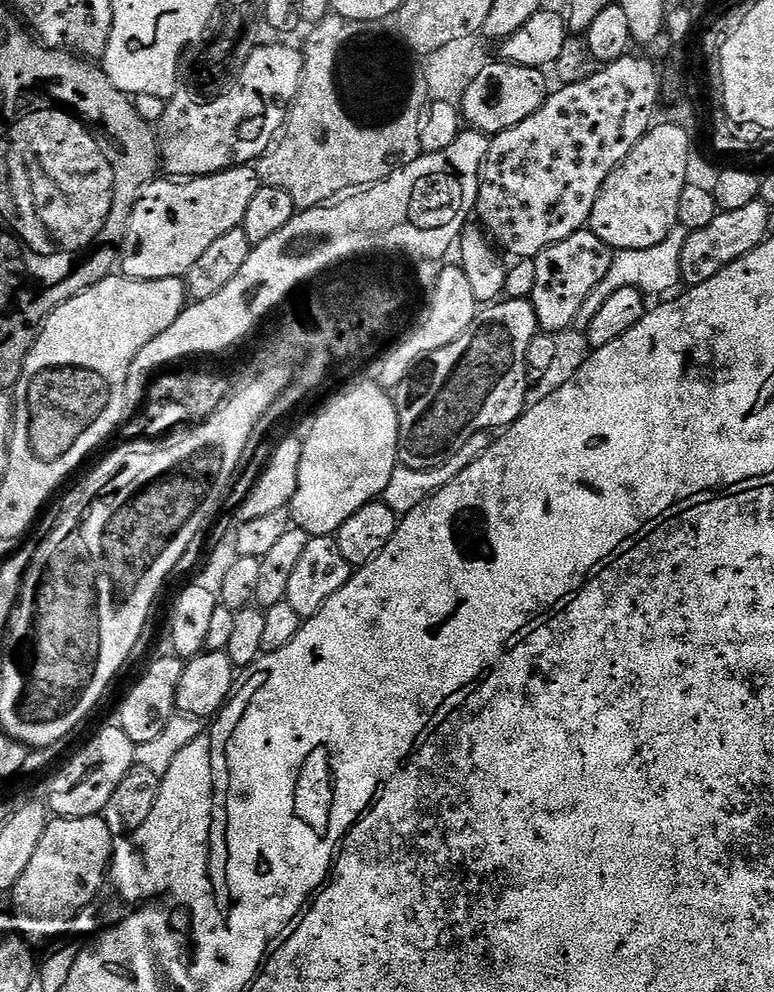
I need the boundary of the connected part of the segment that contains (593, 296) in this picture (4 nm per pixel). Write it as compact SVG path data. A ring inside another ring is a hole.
M677 226L673 228L672 233L665 240L658 242L658 246L646 250L617 251L613 255L612 265L606 278L602 278L602 282L598 282L598 286L594 286L594 290L590 290L590 298L586 298L586 302L582 302L582 310L578 310L575 327L580 330L587 329L588 324L594 322L594 314L598 314L598 310L602 310L606 298L611 298L617 290L638 286L640 291L649 297L656 296L659 292L669 291L668 293L671 293L673 291L671 288L675 284L681 283L682 246L686 242L688 234L688 229Z

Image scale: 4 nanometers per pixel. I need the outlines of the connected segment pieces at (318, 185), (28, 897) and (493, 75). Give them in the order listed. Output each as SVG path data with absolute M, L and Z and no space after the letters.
M329 14L321 24L315 25L309 31L312 33L308 36L308 45L303 45L302 48L304 54L302 82L296 99L292 102L292 107L288 109L288 118L282 129L282 135L275 147L265 152L254 164L261 185L286 190L286 194L290 194L290 198L294 198L297 209L319 208L343 197L345 194L351 193L353 190L363 190L369 184L377 184L379 180L384 180L397 168L414 162L422 154L420 139L418 138L418 122L430 103L428 83L424 77L423 67L418 63L417 57L397 39L394 32L394 37L392 37L392 32L387 28L388 26L387 23L378 20L351 20L345 16Z
M103 815L56 818L48 823L38 850L34 850L34 858L30 858L22 878L18 878L10 893L11 911L20 935L35 942L67 933L76 916L101 895L113 851L114 837Z
M489 62L486 70L478 73L478 78L470 82L462 101L462 116L468 120L473 129L483 132L491 138L500 132L510 130L510 126L518 126L518 122L526 122L530 114L538 114L550 95L548 80L539 68L518 66L507 62Z

